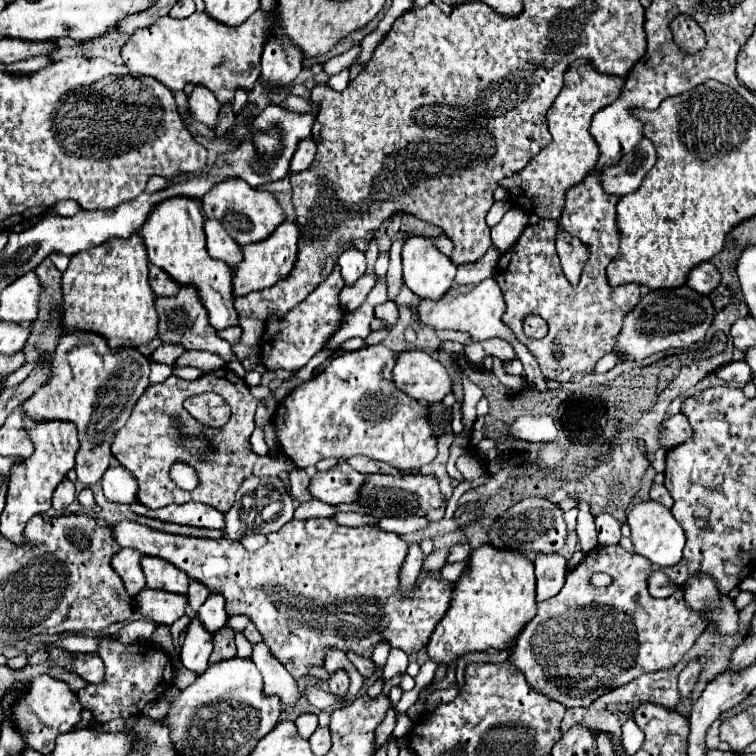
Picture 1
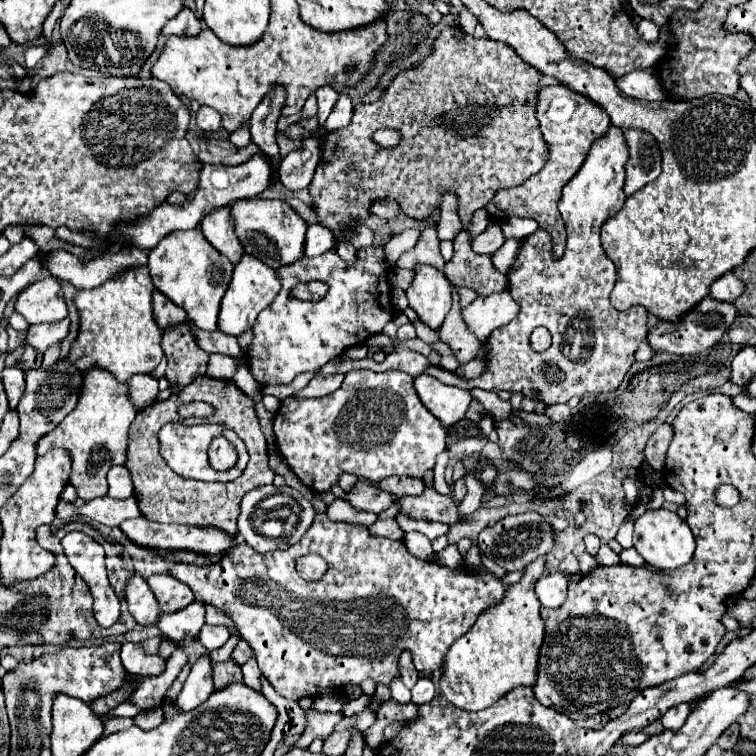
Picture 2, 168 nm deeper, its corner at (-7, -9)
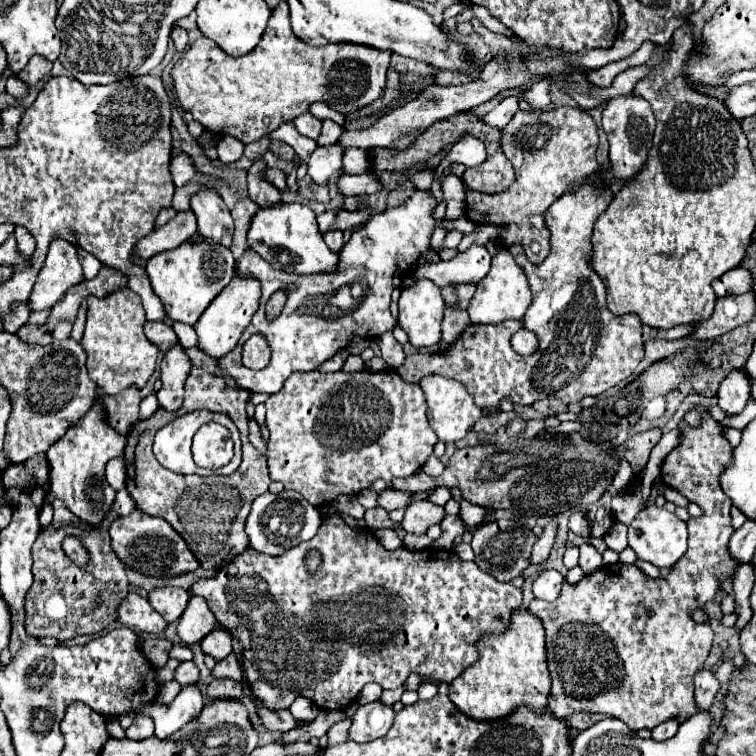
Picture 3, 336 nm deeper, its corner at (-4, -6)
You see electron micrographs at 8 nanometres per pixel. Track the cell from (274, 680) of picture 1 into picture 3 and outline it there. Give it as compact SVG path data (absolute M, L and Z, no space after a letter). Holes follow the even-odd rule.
M343 719L339 721L337 725L333 725L329 731L327 731L327 737L329 737L329 745L337 745L337 743L343 743L347 741L347 729L351 727L351 719Z

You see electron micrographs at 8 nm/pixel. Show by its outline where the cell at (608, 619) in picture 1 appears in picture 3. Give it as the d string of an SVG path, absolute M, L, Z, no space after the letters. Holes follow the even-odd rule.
M693 405L693 409L701 413L701 423L697 427L689 427L685 419L679 421L679 445L661 465L663 481L703 509L701 517L691 517L687 521L689 549L683 559L671 567L667 577L657 579L647 577L635 565L605 565L593 575L585 575L577 585L563 583L563 591L553 603L533 599L529 605L529 611L533 611L545 627L547 663L553 681L547 697L547 709L559 719L567 719L569 715L581 711L605 713L627 723L631 731L637 731L655 729L669 719L679 715L691 717L699 711L693 679L709 657L715 633L709 625L695 623L691 613L711 601L721 591L723 579L733 579L739 565L729 555L729 539L735 531L729 515L733 503L719 485L721 471L733 463L733 447L723 435L723 425L711 417L705 405Z

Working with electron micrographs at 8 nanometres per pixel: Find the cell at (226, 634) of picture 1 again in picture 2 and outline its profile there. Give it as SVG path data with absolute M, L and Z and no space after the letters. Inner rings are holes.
M234 660L212 664L212 678L214 678L214 690L222 690L228 684L242 682L242 670Z

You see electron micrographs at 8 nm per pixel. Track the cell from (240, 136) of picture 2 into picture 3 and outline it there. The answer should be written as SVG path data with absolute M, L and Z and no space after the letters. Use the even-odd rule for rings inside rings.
M223 135L223 137L219 137L219 141L217 141L217 151L219 151L217 157L219 157L223 163L233 163L233 161L237 161L237 159L243 155L243 149L245 149L245 145L243 145L239 139L231 137L231 135Z

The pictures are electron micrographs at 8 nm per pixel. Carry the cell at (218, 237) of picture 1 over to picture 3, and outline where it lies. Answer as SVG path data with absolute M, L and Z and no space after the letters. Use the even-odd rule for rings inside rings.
M203 189L191 199L191 209L197 217L199 235L219 243L223 247L231 245L233 237L233 217L221 195L213 189Z

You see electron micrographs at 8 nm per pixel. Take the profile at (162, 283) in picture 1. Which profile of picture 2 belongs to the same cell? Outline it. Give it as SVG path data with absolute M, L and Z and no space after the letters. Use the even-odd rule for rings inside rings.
M154 290L152 294L152 302L154 302L154 320L160 330L180 326L180 322L186 320L184 310L180 310L180 306L174 306L174 302L164 298L158 290Z

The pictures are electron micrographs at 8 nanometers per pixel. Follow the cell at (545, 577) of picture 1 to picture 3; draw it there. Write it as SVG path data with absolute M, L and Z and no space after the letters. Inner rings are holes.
M547 569L543 573L539 573L539 577L533 583L533 595L537 599L543 601L553 601L557 599L557 595L561 593L561 585L563 585L563 575L555 569Z

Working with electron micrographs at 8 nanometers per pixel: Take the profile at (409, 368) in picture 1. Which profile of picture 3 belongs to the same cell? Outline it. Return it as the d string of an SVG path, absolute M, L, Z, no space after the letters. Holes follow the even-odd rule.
M429 375L429 377L421 379L419 385L427 399L429 425L437 433L439 441L451 443L451 441L463 439L469 433L469 429L475 425L475 421L481 417L481 409L473 403L473 397L467 393L467 389L459 381L453 381L453 379L441 377L441 375Z

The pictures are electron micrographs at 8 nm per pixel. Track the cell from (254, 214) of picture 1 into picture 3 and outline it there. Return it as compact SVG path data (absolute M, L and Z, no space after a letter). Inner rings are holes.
M277 203L261 207L253 217L247 231L247 243L257 251L273 269L297 275L333 271L337 265L337 253L331 251L323 235L317 229L315 213L301 203Z

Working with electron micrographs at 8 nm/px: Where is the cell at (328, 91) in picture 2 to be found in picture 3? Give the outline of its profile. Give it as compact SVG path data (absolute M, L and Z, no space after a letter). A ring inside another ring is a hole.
M297 117L295 119L295 125L297 125L297 131L313 141L319 139L321 135L321 129L323 129L323 123L317 119L317 117Z

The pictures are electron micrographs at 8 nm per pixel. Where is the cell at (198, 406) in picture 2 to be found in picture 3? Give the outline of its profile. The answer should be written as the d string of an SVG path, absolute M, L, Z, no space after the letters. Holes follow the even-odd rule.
M181 343L165 351L163 361L161 361L161 383L163 385L157 391L157 399L163 409L177 411L183 405L185 381L191 369L193 369L193 363L187 357L185 347Z

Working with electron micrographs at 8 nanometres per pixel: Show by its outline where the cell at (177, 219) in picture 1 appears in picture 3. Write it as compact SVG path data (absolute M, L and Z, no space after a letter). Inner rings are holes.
M185 241L173 251L163 251L153 255L147 265L147 275L151 279L153 291L163 301L167 315L173 321L195 325L205 313L209 303L227 287L235 275L235 259L227 247L211 241Z

